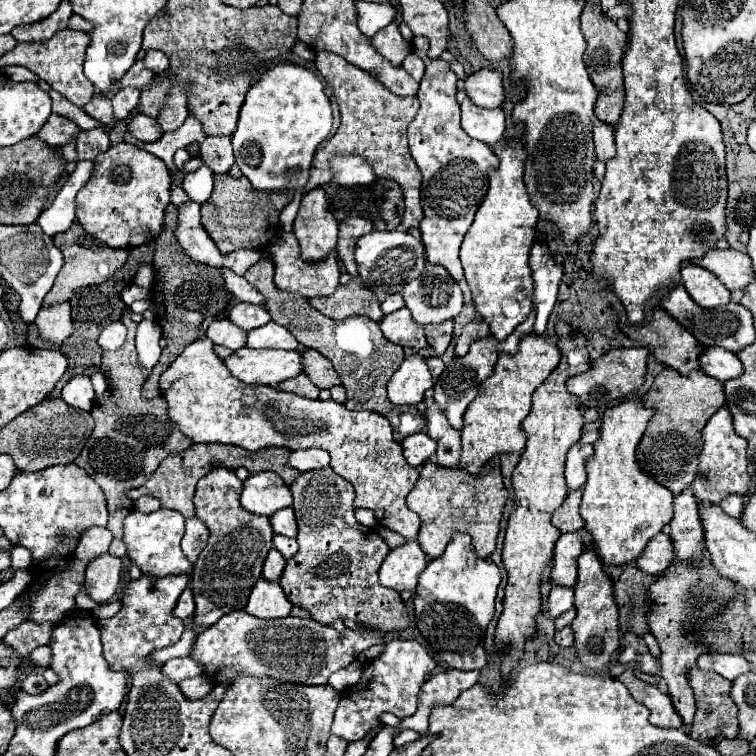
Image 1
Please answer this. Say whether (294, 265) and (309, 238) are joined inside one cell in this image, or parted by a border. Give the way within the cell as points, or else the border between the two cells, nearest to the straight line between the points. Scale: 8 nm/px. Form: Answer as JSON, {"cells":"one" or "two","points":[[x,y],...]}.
{"cells":"two","points":[[293,233],[298,239],[302,258],[308,260],[308,262],[324,260],[332,250],[335,250]]}

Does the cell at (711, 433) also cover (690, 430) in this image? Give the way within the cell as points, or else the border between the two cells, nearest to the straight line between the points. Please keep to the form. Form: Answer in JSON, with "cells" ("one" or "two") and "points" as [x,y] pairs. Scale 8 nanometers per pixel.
{"cells":"two","points":[[691,487],[698,473],[701,429],[725,405]]}

